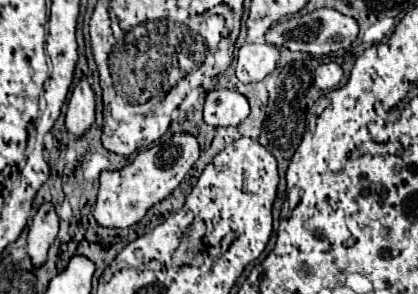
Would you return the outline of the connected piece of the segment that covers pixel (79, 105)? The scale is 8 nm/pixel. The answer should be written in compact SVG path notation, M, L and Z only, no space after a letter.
M80 79L68 101L66 129L76 139L80 139L90 129L92 123L94 123L94 91L88 79Z

